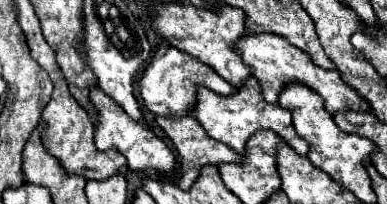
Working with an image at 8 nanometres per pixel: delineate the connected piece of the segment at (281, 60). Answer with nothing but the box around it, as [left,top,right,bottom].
[236,34,370,114]

